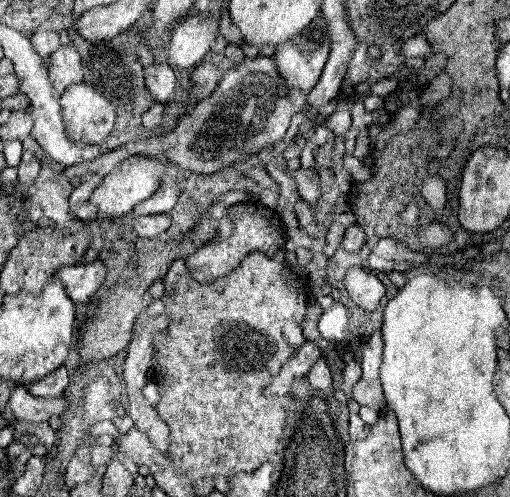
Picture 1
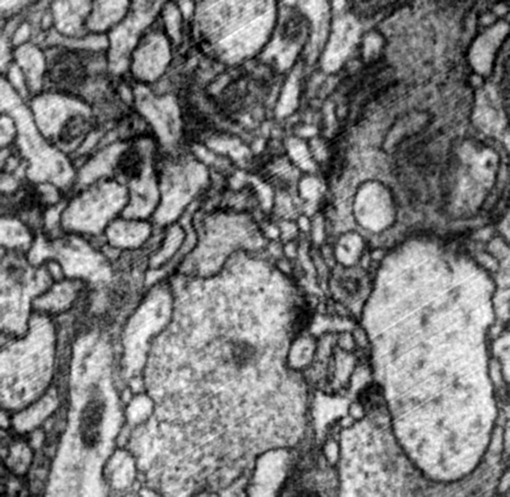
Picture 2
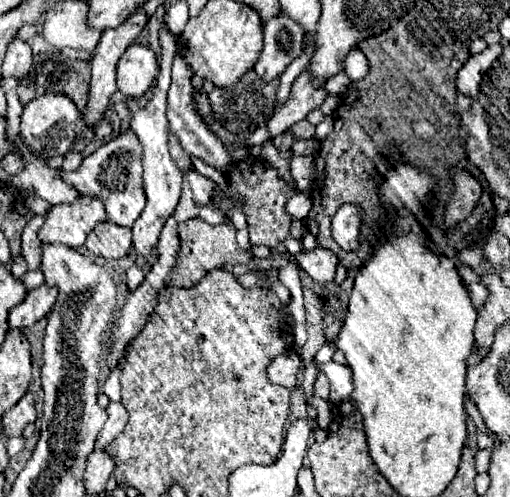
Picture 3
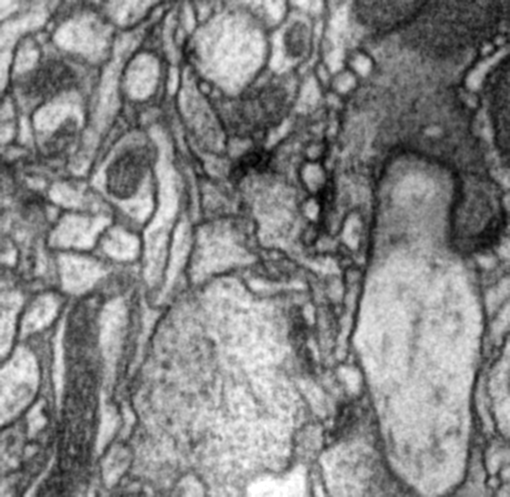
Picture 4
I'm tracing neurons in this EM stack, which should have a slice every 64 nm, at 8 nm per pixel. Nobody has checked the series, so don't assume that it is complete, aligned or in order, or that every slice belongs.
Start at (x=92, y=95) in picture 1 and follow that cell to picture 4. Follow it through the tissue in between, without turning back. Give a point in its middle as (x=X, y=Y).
(x=59, y=121)

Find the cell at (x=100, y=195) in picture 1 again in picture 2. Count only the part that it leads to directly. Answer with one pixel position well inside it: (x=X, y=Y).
(x=92, y=212)

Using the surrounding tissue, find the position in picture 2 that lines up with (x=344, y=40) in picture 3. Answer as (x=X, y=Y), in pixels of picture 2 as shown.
(x=355, y=18)

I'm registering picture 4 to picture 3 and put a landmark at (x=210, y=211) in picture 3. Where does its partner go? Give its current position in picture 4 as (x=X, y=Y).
(x=219, y=216)

